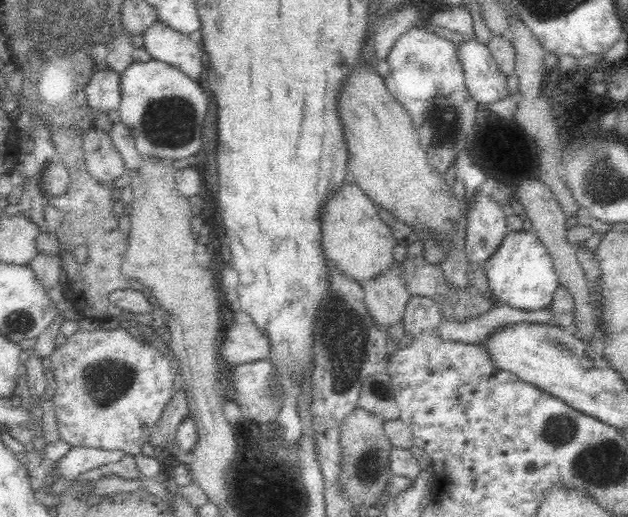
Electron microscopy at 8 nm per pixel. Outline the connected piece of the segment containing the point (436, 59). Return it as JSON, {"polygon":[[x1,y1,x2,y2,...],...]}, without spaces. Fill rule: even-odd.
{"polygon":[[414,26,403,33,392,46,386,56,389,72,383,77,390,96,410,115,413,127,420,135,419,143,424,149,428,164,442,176,446,170,454,168,461,150,468,150,471,155,476,151,475,139,469,135,474,133,479,104,468,94,464,70,456,52,454,42,433,32,429,33,423,27]]}

